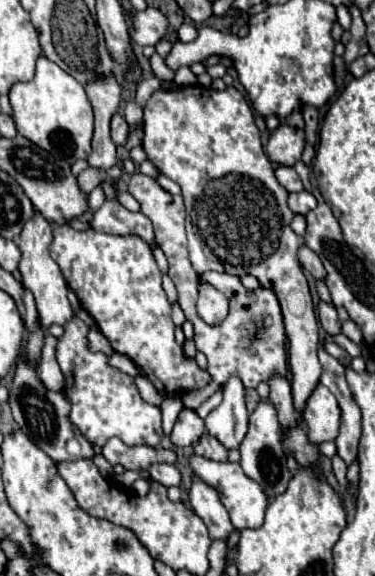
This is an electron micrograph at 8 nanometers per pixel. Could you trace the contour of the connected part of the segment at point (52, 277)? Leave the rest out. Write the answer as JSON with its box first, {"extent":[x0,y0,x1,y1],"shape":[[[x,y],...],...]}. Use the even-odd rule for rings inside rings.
{"extent":[17,212,73,328],"shape":[[[35,212],[33,220],[25,222],[25,228],[21,230],[21,236],[17,238],[17,244],[23,252],[23,258],[19,262],[19,272],[23,276],[21,284],[33,292],[35,302],[37,302],[39,320],[41,320],[43,328],[49,328],[51,324],[63,326],[73,318],[73,308],[71,308],[69,298],[67,298],[67,282],[65,282],[57,262],[49,256],[51,242],[53,242],[53,228],[39,212]]]}

